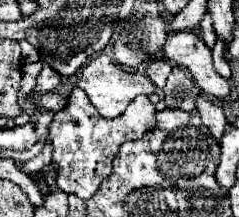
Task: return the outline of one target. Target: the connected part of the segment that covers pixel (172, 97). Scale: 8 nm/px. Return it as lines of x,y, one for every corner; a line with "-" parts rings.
177,65
173,67
163,91
165,91
165,103
169,109
183,109
183,111
195,109
195,99
199,95
199,89
193,79
187,79
181,67

